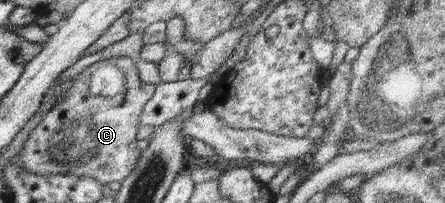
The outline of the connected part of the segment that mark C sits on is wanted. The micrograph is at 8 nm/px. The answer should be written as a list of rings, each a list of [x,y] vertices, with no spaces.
[[[81,72],[75,77],[74,82],[66,94],[66,98],[55,104],[46,115],[42,117],[41,123],[35,128],[20,150],[20,163],[23,168],[35,174],[65,174],[71,173],[80,177],[91,177],[99,179],[103,184],[109,182],[122,182],[133,172],[137,166],[142,150],[137,147],[137,132],[139,127],[139,115],[144,104],[150,100],[156,89],[156,84],[146,83],[139,80],[137,74],[129,81],[129,98],[125,94],[121,96],[105,97],[105,102],[97,102],[97,95],[85,88],[83,77],[87,72]]]

